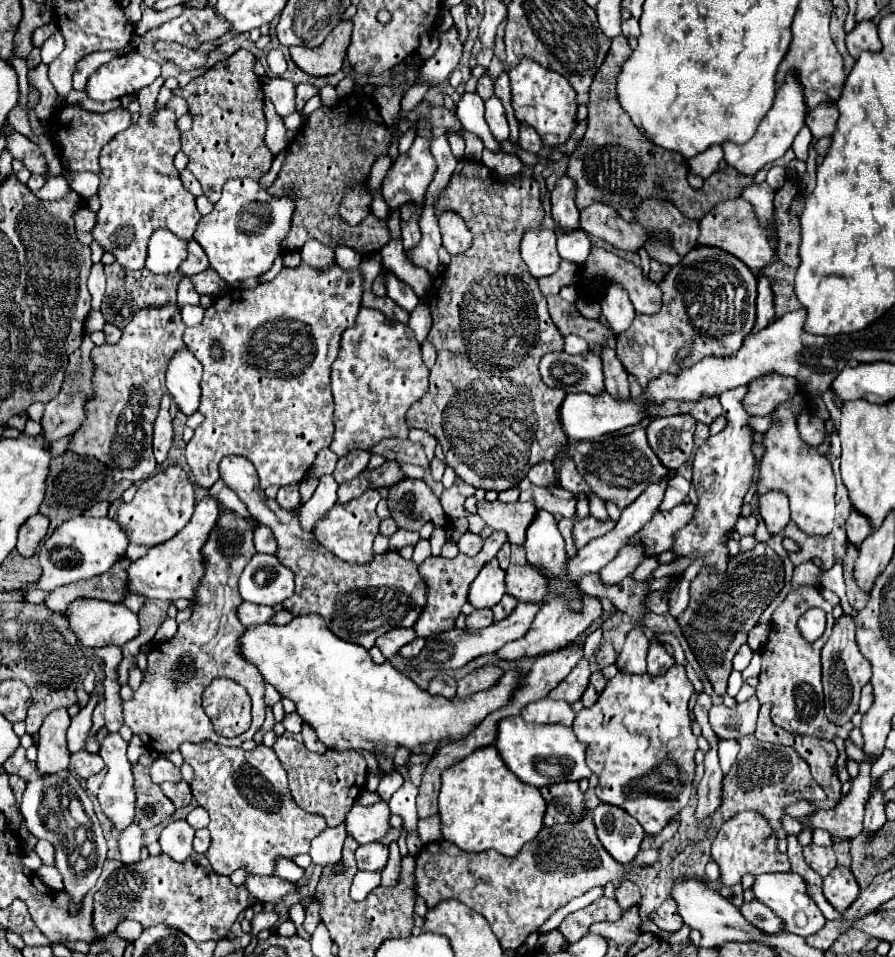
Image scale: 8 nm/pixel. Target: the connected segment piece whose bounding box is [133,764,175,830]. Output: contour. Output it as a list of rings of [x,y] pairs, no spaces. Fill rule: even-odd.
[[[133,764],[133,776],[135,776],[135,794],[137,794],[135,802],[137,824],[143,830],[155,828],[175,812],[175,806],[161,792],[161,788],[151,782],[149,770],[145,766]]]

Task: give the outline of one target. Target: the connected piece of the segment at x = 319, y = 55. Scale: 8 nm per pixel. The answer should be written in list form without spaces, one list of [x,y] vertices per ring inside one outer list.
[[[351,20],[341,22],[335,30],[325,38],[325,42],[317,50],[301,50],[301,46],[289,48],[291,60],[309,76],[331,76],[339,72],[343,58],[347,54],[351,40]]]

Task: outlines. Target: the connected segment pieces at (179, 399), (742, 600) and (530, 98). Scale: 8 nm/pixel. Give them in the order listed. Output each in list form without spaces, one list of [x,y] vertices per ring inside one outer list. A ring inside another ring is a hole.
[[[185,348],[167,368],[167,390],[177,406],[177,410],[185,416],[191,416],[199,408],[199,382],[201,382],[203,366],[201,362]]]
[[[757,544],[749,552],[739,552],[737,556],[729,558],[729,570],[725,574],[697,574],[697,578],[691,582],[691,600],[687,610],[677,618],[683,636],[687,638],[693,654],[697,656],[705,676],[713,684],[715,694],[725,694],[727,678],[731,674],[731,660],[741,648],[741,642],[747,640],[747,632],[759,622],[759,616],[763,610],[775,600],[775,596],[783,588],[783,562],[775,554],[773,548],[767,544]]]
[[[529,58],[521,60],[521,64],[511,68],[509,78],[511,78],[515,118],[531,124],[545,146],[563,144],[575,130],[575,114],[577,114],[575,90],[569,86],[569,82],[565,82],[561,74],[545,70],[543,66],[537,66],[537,62]]]

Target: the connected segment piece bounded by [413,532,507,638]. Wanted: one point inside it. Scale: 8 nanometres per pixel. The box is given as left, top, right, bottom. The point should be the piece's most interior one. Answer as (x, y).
(448, 580)

